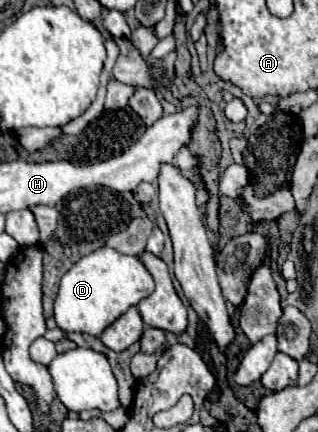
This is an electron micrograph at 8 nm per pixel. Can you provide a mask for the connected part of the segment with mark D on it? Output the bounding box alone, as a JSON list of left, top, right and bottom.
[55,246,153,336]

